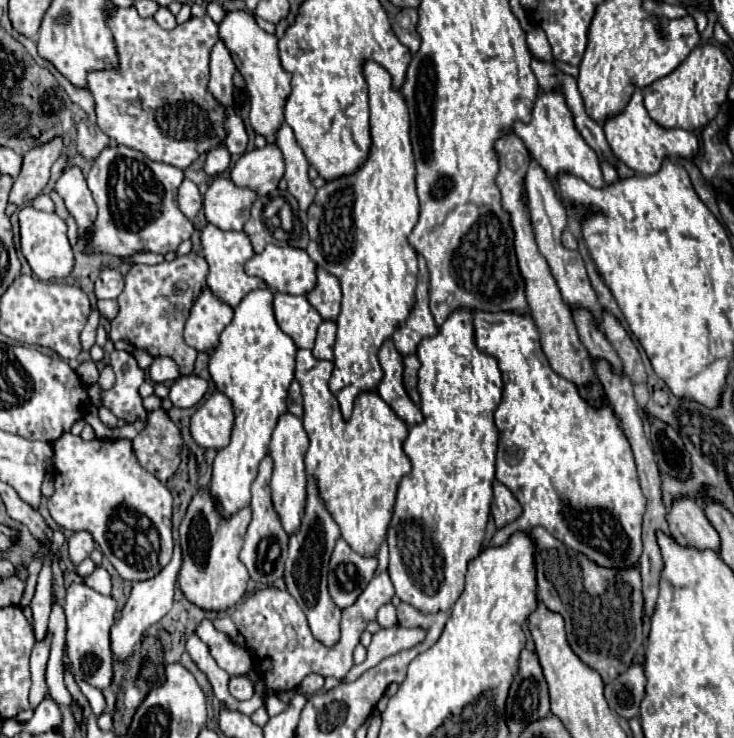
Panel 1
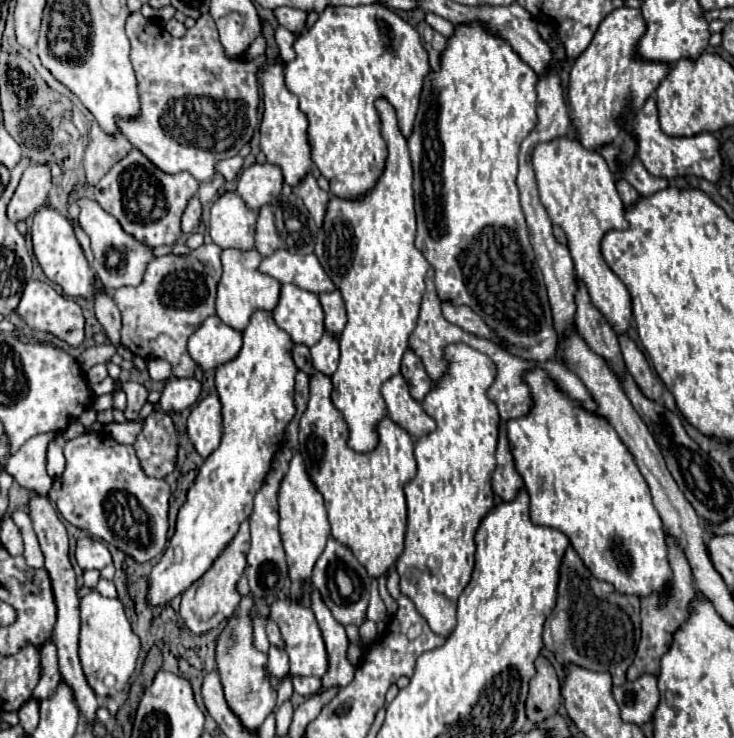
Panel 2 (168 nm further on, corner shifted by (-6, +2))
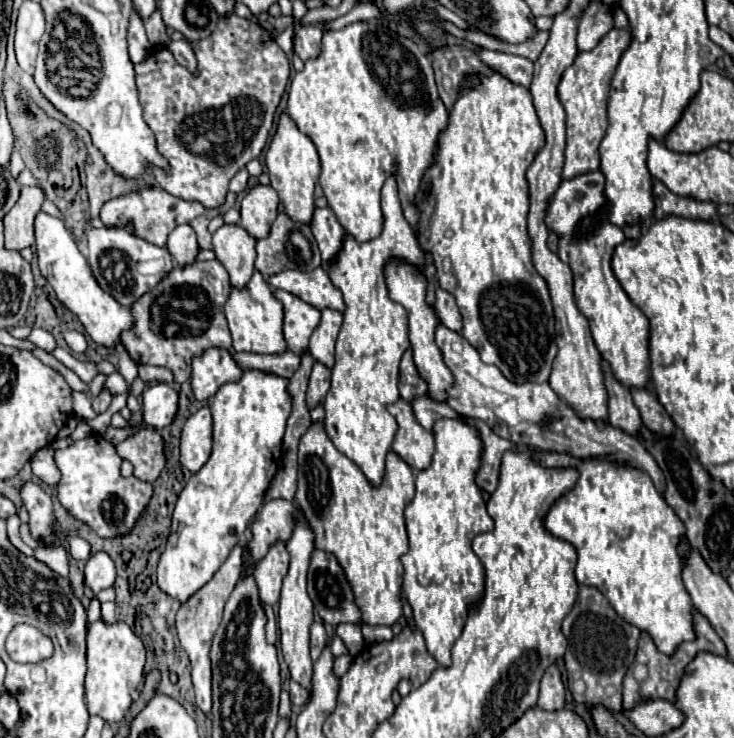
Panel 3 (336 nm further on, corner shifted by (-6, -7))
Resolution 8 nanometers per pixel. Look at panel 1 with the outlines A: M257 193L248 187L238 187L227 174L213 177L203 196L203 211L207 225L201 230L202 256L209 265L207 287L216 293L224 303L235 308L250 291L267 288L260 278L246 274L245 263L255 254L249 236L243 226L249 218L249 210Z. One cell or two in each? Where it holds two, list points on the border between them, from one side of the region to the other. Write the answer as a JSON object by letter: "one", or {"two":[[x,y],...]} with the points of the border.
{"A":{"two":[[208,223],[210,222],[225,230],[242,230]]}}

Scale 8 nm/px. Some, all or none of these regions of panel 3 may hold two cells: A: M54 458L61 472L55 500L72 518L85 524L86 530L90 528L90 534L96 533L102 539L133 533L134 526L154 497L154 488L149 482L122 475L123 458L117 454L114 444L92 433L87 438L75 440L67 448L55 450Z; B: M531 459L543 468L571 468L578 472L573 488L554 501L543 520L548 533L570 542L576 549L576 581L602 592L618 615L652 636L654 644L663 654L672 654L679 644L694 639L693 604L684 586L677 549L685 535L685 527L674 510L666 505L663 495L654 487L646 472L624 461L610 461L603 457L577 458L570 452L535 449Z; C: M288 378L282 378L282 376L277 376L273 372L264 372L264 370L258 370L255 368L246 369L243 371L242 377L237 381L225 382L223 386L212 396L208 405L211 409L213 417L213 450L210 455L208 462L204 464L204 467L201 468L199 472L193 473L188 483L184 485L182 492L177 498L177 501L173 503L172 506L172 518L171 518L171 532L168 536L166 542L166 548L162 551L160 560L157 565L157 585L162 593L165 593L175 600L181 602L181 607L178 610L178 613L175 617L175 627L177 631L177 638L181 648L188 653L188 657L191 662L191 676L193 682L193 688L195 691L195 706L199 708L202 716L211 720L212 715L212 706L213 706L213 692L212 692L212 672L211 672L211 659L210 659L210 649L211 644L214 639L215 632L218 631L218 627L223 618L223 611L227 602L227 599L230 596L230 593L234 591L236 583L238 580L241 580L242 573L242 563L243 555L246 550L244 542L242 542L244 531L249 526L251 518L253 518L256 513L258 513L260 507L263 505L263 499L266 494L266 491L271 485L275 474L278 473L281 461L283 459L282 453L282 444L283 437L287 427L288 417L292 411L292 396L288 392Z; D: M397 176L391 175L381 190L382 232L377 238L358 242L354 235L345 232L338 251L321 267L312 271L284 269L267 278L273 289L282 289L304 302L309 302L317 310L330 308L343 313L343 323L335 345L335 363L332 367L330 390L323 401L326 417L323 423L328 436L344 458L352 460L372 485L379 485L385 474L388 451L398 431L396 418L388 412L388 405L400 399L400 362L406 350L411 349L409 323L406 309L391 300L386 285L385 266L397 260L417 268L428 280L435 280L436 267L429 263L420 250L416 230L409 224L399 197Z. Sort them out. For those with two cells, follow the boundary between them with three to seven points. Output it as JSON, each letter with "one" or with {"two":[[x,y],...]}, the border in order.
{"A":"one","B":"one","C":{"two":[[241,542],[238,542],[229,551],[227,557],[211,578],[181,603]]},"D":{"two":[[322,267],[330,282],[342,294],[345,306],[343,312]]}}

